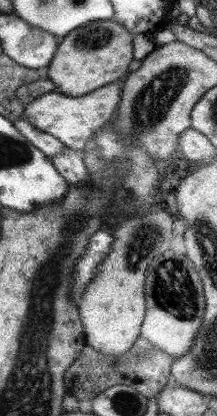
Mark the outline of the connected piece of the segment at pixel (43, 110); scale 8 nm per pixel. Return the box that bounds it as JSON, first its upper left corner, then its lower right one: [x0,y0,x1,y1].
[22,82,121,149]

